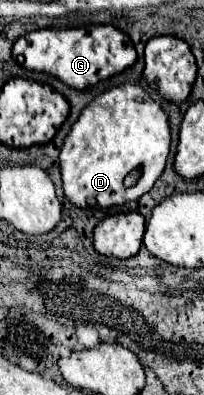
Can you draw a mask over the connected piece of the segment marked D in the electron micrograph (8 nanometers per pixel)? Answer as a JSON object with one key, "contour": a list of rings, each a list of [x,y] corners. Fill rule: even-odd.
{"contour":[[[123,83],[117,87],[111,87],[105,93],[97,95],[81,111],[79,119],[73,123],[69,135],[65,137],[65,143],[59,153],[65,197],[77,207],[113,207],[113,205],[123,205],[127,201],[135,201],[143,193],[147,193],[155,185],[159,175],[163,173],[167,157],[169,157],[169,145],[171,145],[169,117],[161,109],[161,105],[157,101],[153,101],[151,95],[139,85]],[[135,167],[143,167],[141,179],[137,181],[137,185],[125,187],[123,179]]]}

